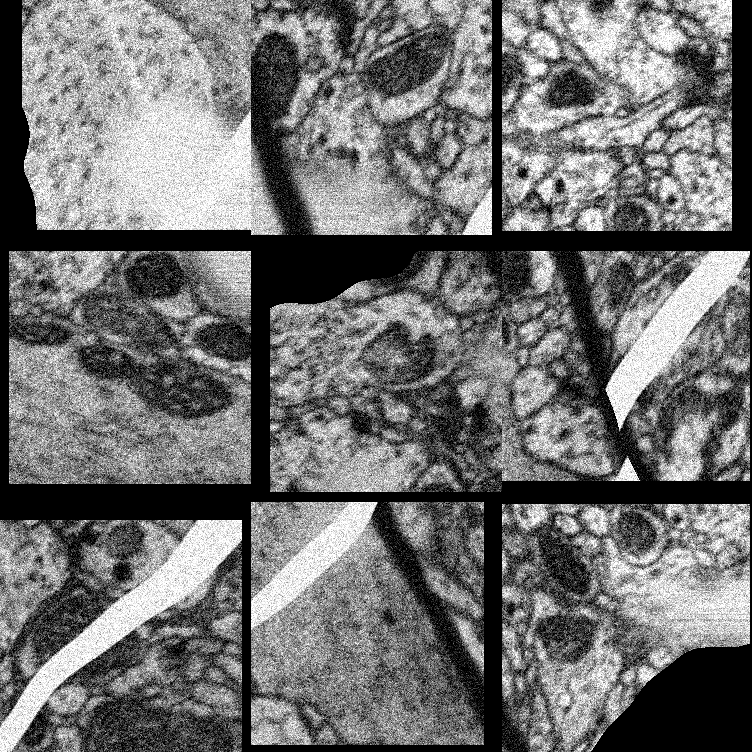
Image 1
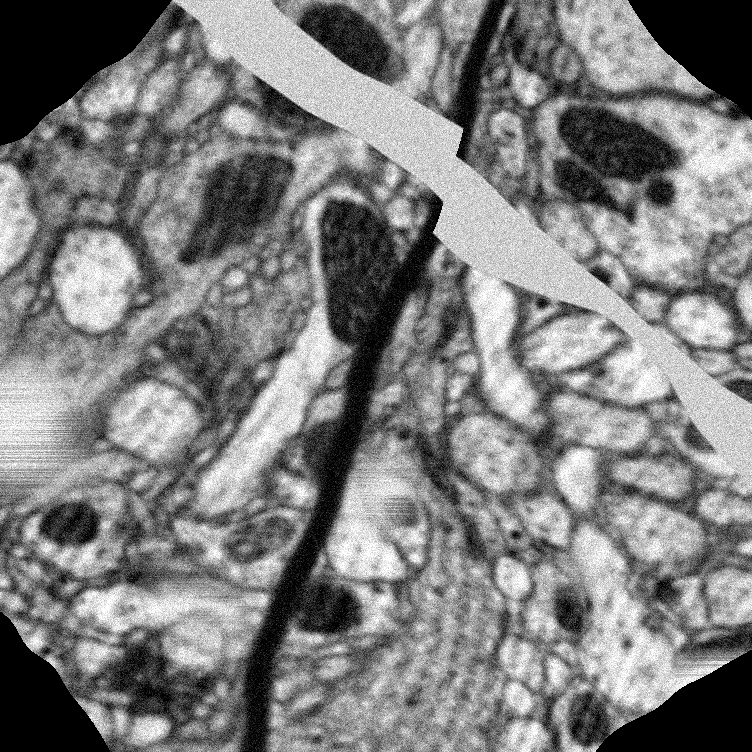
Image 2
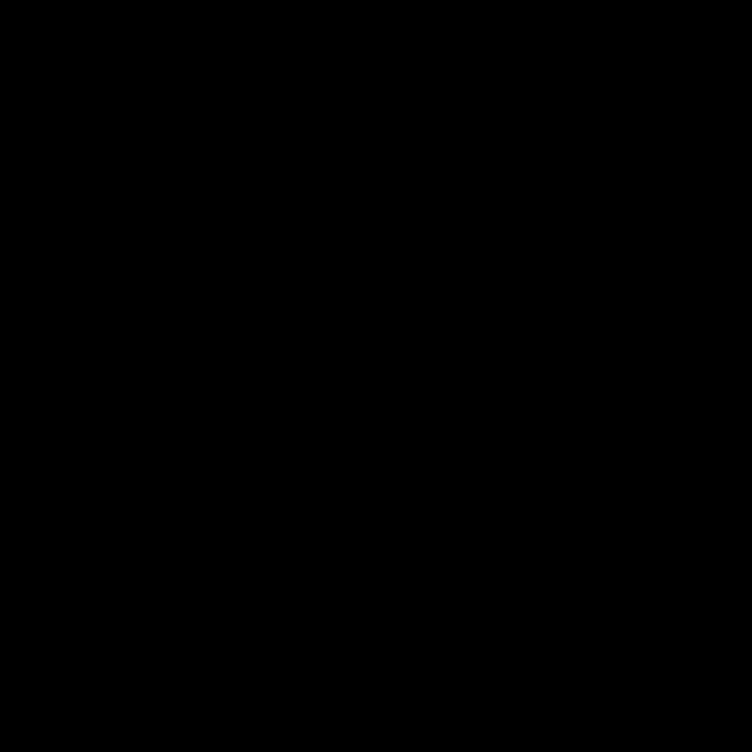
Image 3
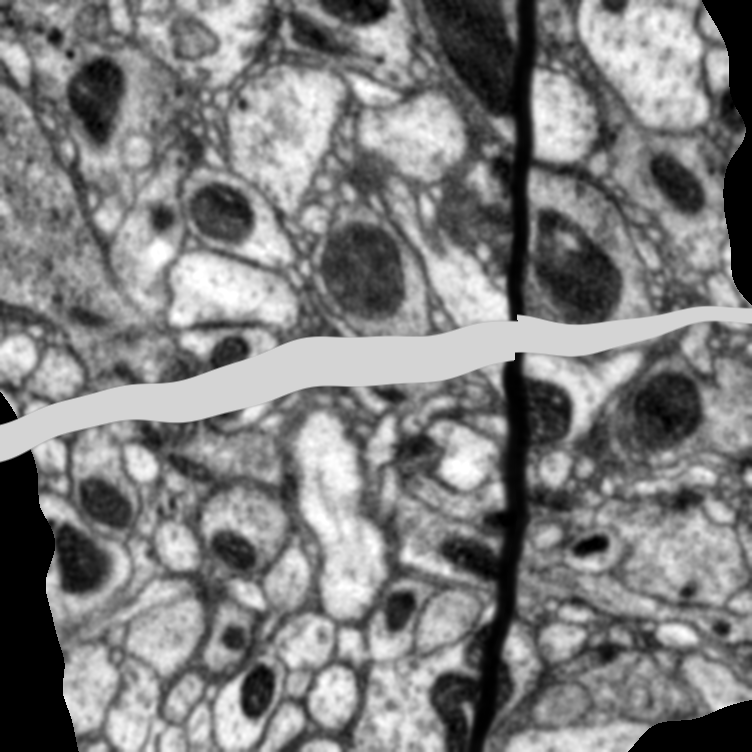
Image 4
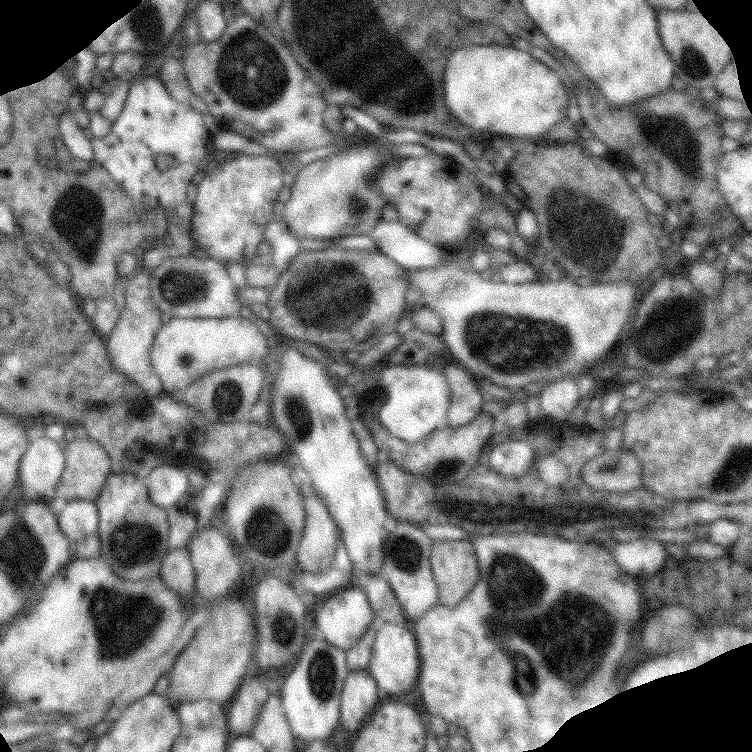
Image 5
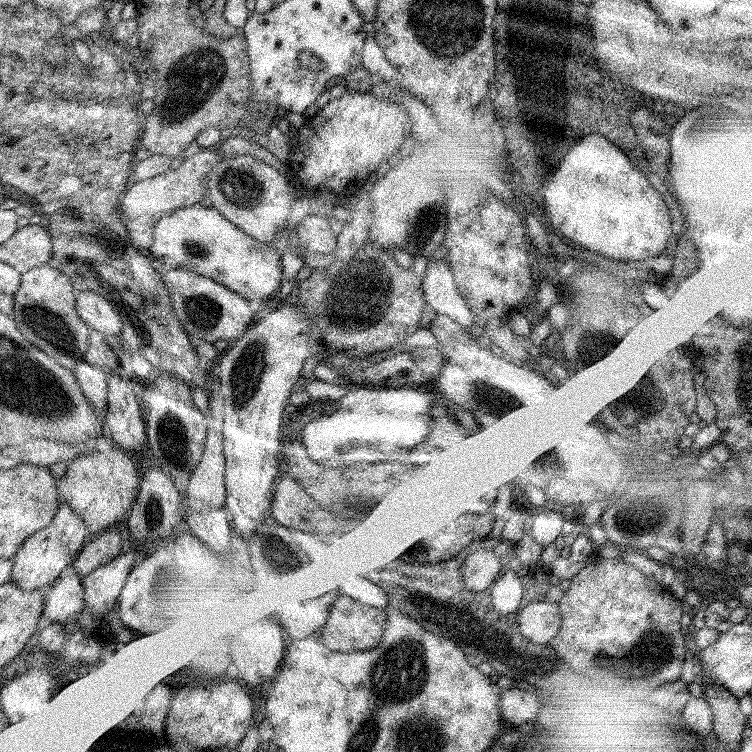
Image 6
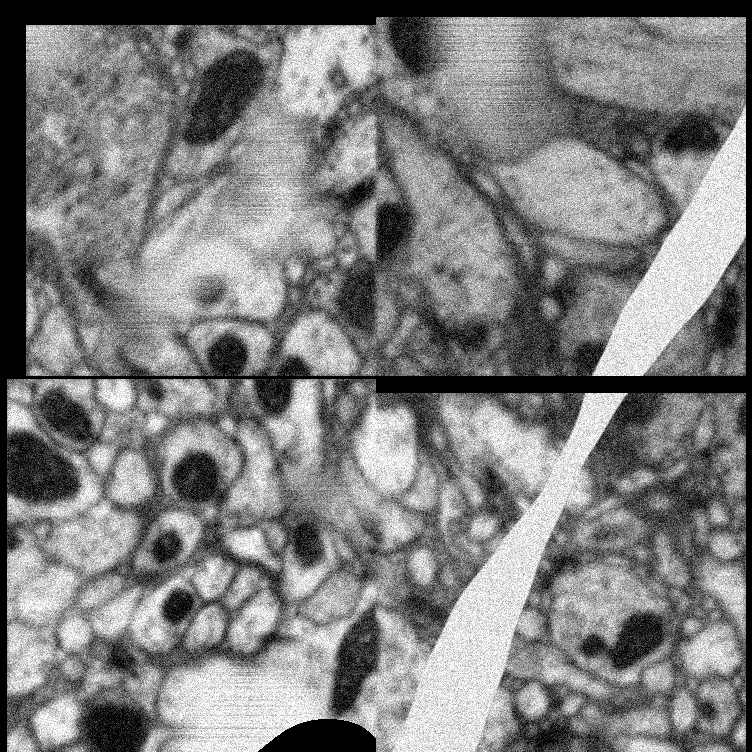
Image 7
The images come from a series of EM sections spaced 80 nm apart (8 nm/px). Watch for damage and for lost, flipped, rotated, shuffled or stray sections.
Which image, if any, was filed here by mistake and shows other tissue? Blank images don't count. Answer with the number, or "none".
1

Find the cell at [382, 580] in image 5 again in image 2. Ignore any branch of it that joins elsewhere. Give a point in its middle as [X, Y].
[646, 302]

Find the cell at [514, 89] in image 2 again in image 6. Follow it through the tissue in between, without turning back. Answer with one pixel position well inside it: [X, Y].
[518, 707]

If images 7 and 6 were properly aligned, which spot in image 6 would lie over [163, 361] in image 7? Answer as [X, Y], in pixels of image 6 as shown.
[133, 284]

